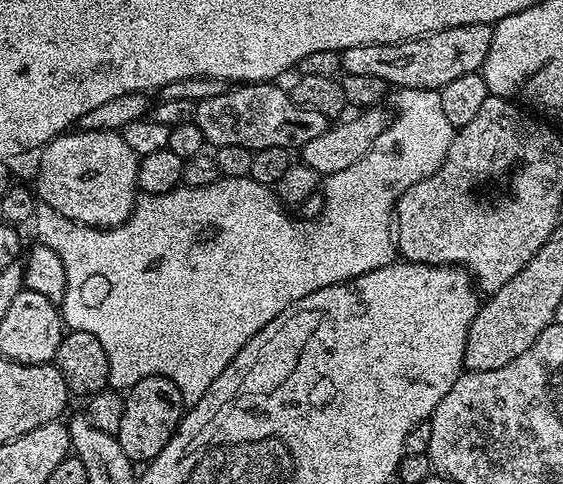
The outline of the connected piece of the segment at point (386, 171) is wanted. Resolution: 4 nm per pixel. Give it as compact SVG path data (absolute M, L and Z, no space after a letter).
M397 88L396 105L400 111L389 120L387 127L382 131L382 135L378 135L378 139L374 139L374 143L370 147L370 151L366 151L366 155L362 155L362 159L358 159L358 163L350 163L350 167L346 167L346 171L338 171L337 173L327 174L326 180L322 185L322 193L324 189L324 210L320 213L320 218L317 221L295 221L292 217L287 217L283 213L281 202L278 200L275 192L269 186L258 183L250 176L246 177L221 177L219 181L203 185L202 187L194 187L193 185L184 185L166 191L165 193L145 193L137 196L133 206L132 213L121 225L113 225L110 229L95 229L92 225L80 225L77 221L66 219L60 213L54 211L54 207L50 207L45 201L37 200L36 212L34 214L34 226L36 225L36 238L39 244L50 247L50 251L58 251L58 259L62 259L62 267L66 267L66 295L62 306L62 320L69 330L77 329L78 331L86 331L90 335L94 335L98 339L98 343L102 343L102 351L106 351L106 359L113 367L124 365L124 373L128 376L129 382L140 381L143 377L165 377L174 383L174 387L178 387L178 391L182 395L185 406L191 407L198 403L198 399L202 399L202 395L206 395L206 391L210 387L210 383L214 383L214 379L218 379L218 375L222 375L222 371L226 371L226 367L234 359L234 355L238 355L238 351L242 351L242 347L246 347L246 343L250 343L250 339L254 339L254 335L258 335L258 331L262 331L262 327L266 327L278 314L286 311L292 306L295 301L302 299L306 295L310 295L314 291L318 291L322 287L330 287L331 285L341 285L344 281L354 279L358 275L368 273L372 269L377 269L383 265L391 265L394 258L397 256L396 238L394 236L394 214L396 211L396 203L400 200L400 196L406 192L414 183L418 183L422 179L426 179L430 175L434 175L434 171L438 171L438 167L446 159L446 151L450 151L450 143L452 142L453 127L450 119L446 119L446 114L442 111L442 99L439 92L435 89L402 89Z

